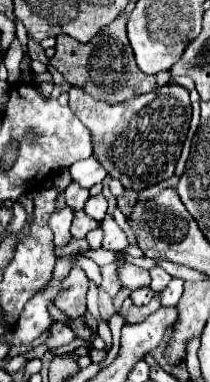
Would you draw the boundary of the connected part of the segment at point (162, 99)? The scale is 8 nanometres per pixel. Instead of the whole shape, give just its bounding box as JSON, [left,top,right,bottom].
[70,84,192,190]

